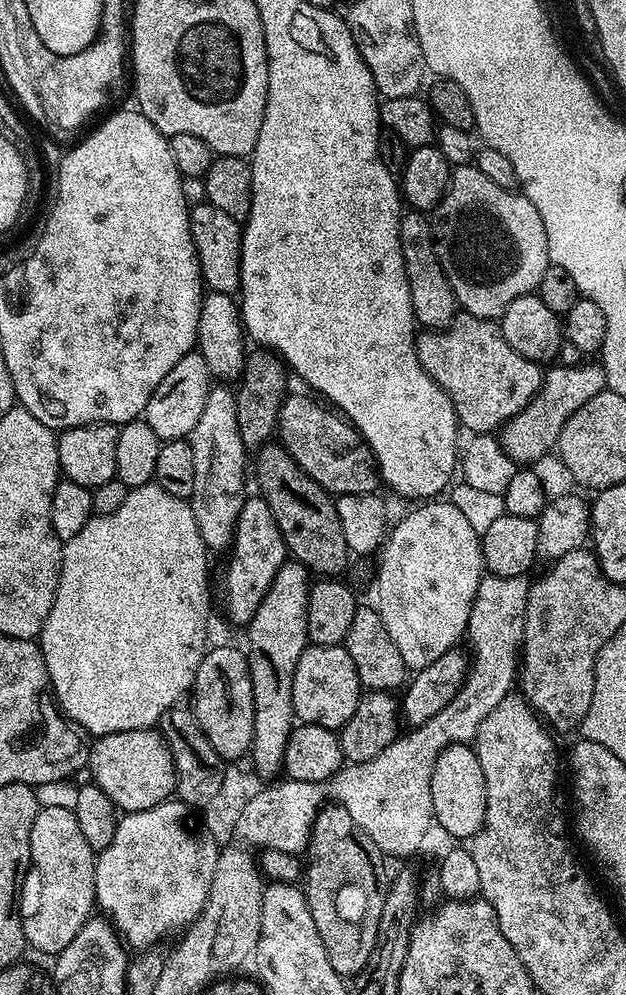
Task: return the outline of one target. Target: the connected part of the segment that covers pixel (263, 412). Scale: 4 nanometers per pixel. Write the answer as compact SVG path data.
M267 350L255 351L247 353L242 375L238 380L240 388L235 389L238 434L242 434L242 442L248 450L259 450L273 439L278 428L280 403L289 391L288 376L290 377L289 369L276 353Z

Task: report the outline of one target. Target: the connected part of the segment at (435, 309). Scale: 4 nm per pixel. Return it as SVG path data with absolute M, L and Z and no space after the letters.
M408 210L400 217L400 245L410 282L410 302L414 306L416 323L421 329L443 332L458 315L456 295L438 262L436 240L432 236L432 222L425 213Z

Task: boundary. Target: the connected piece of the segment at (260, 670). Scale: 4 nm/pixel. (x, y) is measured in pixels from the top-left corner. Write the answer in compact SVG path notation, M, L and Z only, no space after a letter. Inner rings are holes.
M286 562L278 574L262 606L247 627L246 655L252 671L254 686L254 738L250 761L255 775L264 782L272 782L281 775L284 747L297 723L292 691L294 670L310 641L307 634L307 600L310 573L302 564Z

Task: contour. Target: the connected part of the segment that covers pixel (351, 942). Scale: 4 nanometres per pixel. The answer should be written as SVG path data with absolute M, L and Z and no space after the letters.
M338 802L321 807L312 826L312 834L308 840L306 851L306 895L308 905L314 918L314 926L318 926L318 934L326 946L326 954L330 966L339 976L355 978L363 972L370 962L370 954L376 948L376 939L380 929L380 919L384 909L386 883L384 884L384 862L386 856L371 841L366 833L355 824L350 814Z

